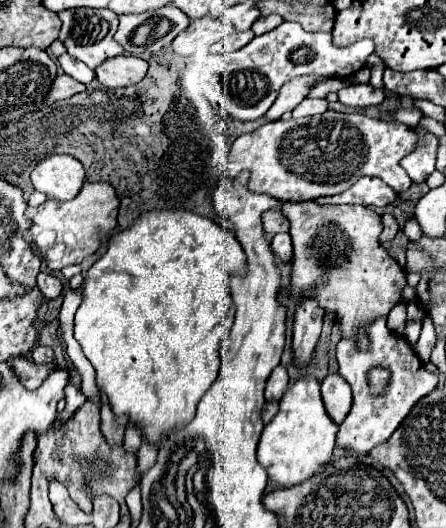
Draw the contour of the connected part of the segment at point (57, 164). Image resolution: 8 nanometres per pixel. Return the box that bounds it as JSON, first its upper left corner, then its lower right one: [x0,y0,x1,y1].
[32,154,84,200]

